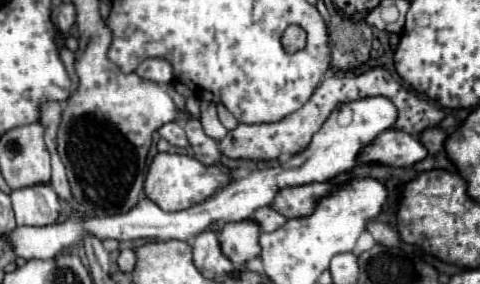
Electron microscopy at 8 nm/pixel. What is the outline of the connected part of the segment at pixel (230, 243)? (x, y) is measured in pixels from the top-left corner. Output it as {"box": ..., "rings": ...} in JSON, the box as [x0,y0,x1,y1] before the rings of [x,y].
{"box":[217,220,261,266],"rings":[[[251,220],[225,224],[217,238],[219,238],[223,254],[235,266],[245,266],[249,260],[253,260],[261,254],[261,248],[259,248],[259,242],[257,242],[259,226]]]}

